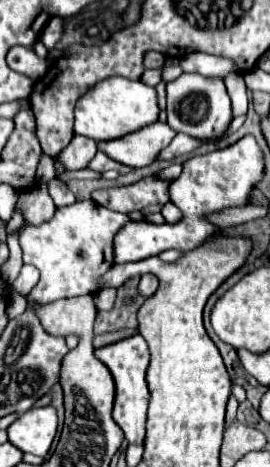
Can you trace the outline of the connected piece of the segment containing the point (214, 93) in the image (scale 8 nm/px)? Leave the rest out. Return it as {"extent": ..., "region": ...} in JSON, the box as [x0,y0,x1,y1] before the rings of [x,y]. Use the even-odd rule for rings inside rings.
{"extent":[167,73,231,141],"region":[[[183,73],[175,81],[167,83],[167,123],[177,133],[187,133],[195,139],[213,141],[223,135],[231,119],[231,101],[225,91],[223,79]]]}

